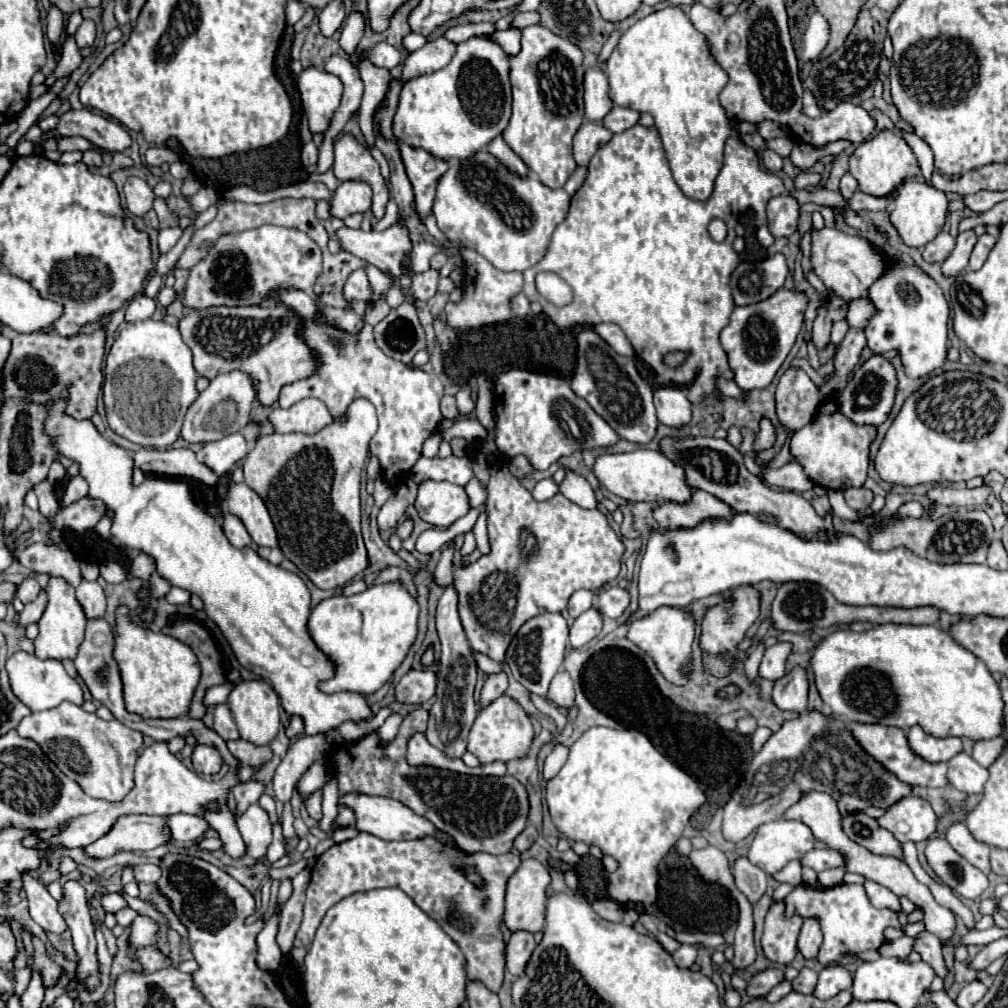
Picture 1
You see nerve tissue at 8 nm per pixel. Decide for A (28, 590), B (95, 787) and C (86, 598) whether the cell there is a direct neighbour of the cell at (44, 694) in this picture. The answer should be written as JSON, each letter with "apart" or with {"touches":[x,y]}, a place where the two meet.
{"A":"apart","B":{"touches":[58,705]},"C":"apart"}

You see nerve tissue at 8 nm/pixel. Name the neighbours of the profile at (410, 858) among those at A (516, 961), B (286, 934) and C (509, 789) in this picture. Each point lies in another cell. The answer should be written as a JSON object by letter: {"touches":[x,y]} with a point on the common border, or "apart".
{"A":{"touches":[505,958]},"B":{"touches":[303,908]},"C":{"touches":[485,852]}}

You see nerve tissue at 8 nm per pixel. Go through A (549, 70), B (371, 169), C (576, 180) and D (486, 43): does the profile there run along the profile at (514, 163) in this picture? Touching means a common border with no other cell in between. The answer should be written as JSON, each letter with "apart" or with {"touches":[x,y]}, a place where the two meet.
{"A":{"touches":[515,153]},"B":"apart","C":"apart","D":{"touches":[492,139]}}

